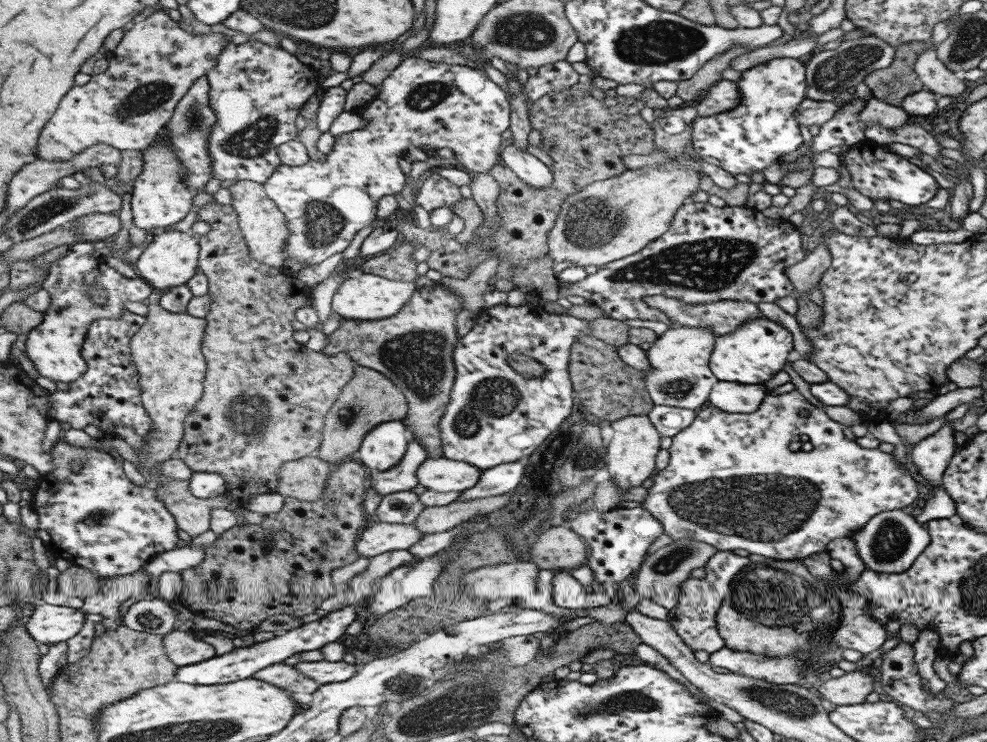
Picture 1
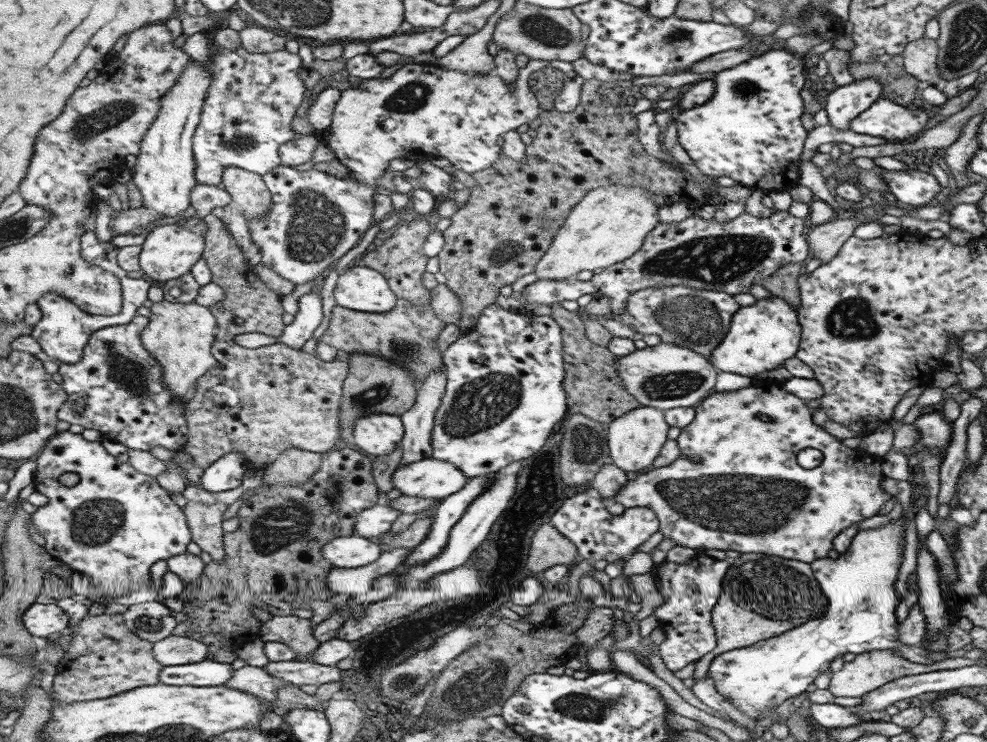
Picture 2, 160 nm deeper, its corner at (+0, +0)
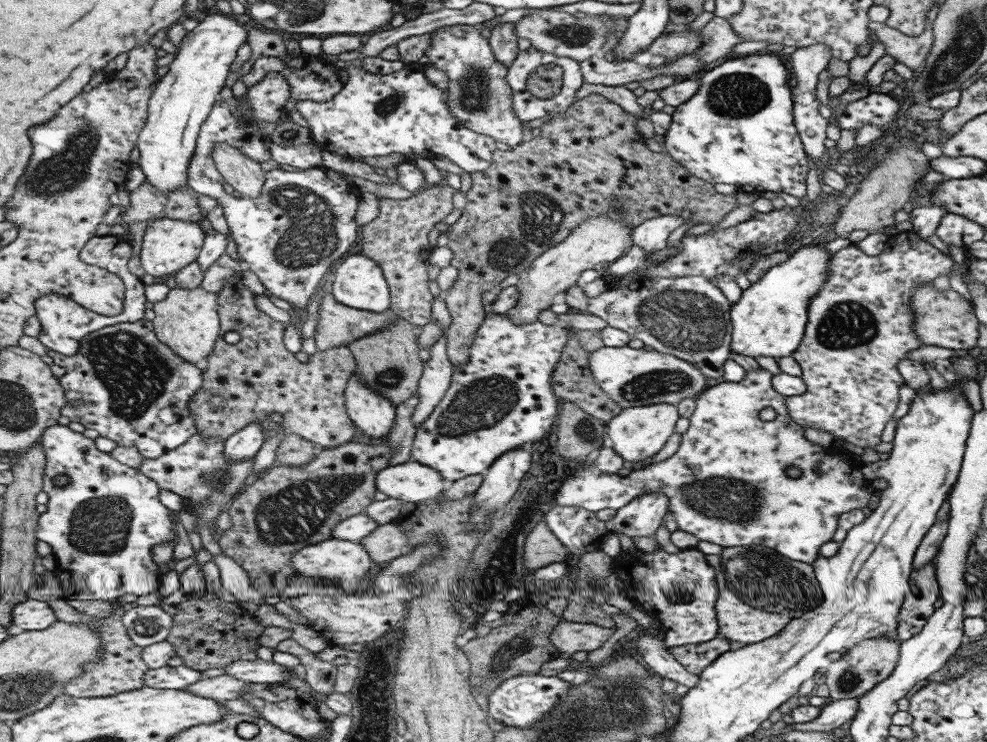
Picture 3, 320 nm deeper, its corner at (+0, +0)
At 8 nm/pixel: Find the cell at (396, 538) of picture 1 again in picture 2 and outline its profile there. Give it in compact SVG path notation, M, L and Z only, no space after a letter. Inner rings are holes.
M355 534L353 536L335 538L335 540L329 542L323 548L323 557L329 563L333 563L336 568L362 568L363 566L369 566L369 564L377 562L385 550L386 548L384 548L378 539L367 539Z

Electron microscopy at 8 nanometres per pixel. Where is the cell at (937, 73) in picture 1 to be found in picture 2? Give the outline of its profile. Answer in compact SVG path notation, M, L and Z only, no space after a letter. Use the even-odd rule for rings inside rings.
M923 37L909 42L901 53L903 69L923 85L940 87L943 82L939 79L935 67L937 52L937 44L929 38Z

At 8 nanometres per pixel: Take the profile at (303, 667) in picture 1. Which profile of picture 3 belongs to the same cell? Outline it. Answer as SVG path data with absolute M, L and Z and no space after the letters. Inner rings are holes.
M241 660L227 666L226 674L245 682L273 684L289 680L293 676L293 668L285 668L273 661Z

